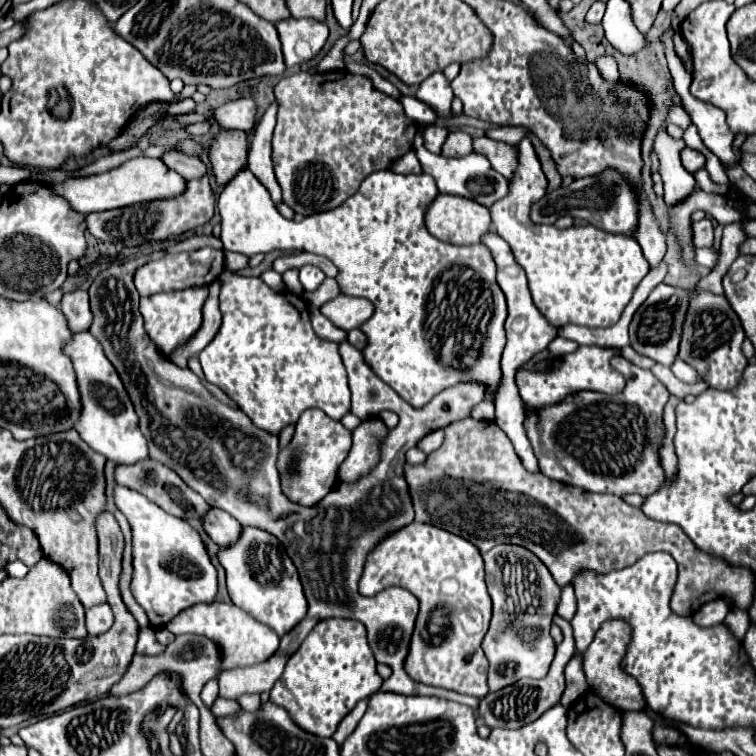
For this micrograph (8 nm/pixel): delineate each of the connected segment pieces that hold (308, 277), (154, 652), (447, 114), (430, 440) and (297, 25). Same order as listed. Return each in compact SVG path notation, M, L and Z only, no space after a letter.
M306 264L300 268L300 284L306 292L312 292L316 290L324 280L324 272L312 264Z
M142 628L140 630L140 640L136 644L136 652L144 656L158 656L164 654L164 646L156 640L152 628Z
M436 72L422 82L416 92L416 98L422 100L424 104L428 104L430 108L434 108L438 118L454 118L456 116L452 112L454 94L452 94L450 82L444 78L442 72Z
M436 430L436 432L428 434L426 438L422 438L422 440L418 442L418 448L420 448L420 450L436 450L436 448L442 446L442 440L444 440L444 432L442 432L442 430Z
M310 18L282 20L276 24L276 28L288 68L310 62L328 40L328 26Z

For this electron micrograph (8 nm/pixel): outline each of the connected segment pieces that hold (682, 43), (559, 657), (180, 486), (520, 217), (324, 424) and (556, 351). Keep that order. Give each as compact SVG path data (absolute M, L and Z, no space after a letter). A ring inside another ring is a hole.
M676 34L674 36L674 48L676 48L676 52L678 52L678 56L684 60L684 66L686 66L686 70L688 72L692 72L692 58L690 58L690 46L688 46L688 42L680 36L680 34Z
M554 614L554 624L558 624L562 628L564 640L556 648L556 658L554 658L554 664L552 664L548 676L542 678L542 680L524 678L524 680L518 680L516 684L512 684L508 688L502 688L502 690L496 690L496 692L486 694L480 700L478 714L484 718L484 724L488 728L522 728L522 726L534 722L548 708L552 708L552 706L556 706L560 702L560 696L564 694L564 688L566 688L564 668L566 668L568 660L572 658L572 654L576 652L576 648L574 648L574 638L572 638L572 626L570 626L570 622L564 620L560 614Z
M144 460L144 462L132 464L132 466L118 466L116 468L116 482L120 486L126 486L130 490L144 494L148 500L158 504L164 512L178 516L186 522L194 520L194 518L204 518L204 514L210 510L210 506L202 500L202 496L198 492L194 492L190 486L186 486L184 480L180 480L180 476L172 468L168 468L156 460Z
M528 138L518 144L518 156L520 160L510 182L510 192L506 198L496 202L490 212L494 230L498 230L498 236L508 242L516 262L526 272L528 288L536 308L556 328L564 324L588 328L606 328L616 324L628 306L636 284L640 284L640 280L648 274L650 264L644 260L642 248L634 238L610 234L598 230L592 224L570 226L566 230L532 224L530 206L545 196L548 181Z
M308 409L296 422L296 434L290 446L300 446L300 448L284 448L278 456L278 470L282 474L282 490L292 502L302 504L302 506L312 506L322 496L326 496L332 488L336 488L336 470L352 446L350 430L346 430L338 420L330 418L322 410ZM294 454L298 454L298 466L296 466L298 474L288 476L286 470Z
M562 336L554 338L554 340L550 342L550 346L548 346L548 350L552 352L552 356L556 356L556 358L566 356L566 354L574 352L576 348L578 348L578 342L574 342L574 340L566 340L566 338L562 338Z

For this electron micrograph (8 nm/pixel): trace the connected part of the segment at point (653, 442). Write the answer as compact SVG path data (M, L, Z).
M614 356L610 364L614 366L614 370L618 370L626 378L626 388L622 394L608 396L608 394L598 394L590 390L572 394L564 398L560 404L544 406L542 412L526 410L524 428L528 432L528 440L534 448L540 472L544 476L564 484L578 486L582 490L590 490L590 492L604 492L604 494L616 494L616 496L626 496L626 494L650 496L666 480L660 464L660 446L666 436L662 414L670 394L650 370L644 370L624 360L622 356Z

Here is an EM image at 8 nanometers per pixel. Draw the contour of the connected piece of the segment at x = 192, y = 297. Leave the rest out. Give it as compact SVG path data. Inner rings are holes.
M192 286L188 290L172 290L172 292L160 292L152 294L140 300L140 314L144 316L144 328L150 340L158 346L158 350L172 358L174 350L186 344L202 326L202 306L208 298L208 286ZM152 324L156 324L156 332L152 330Z

